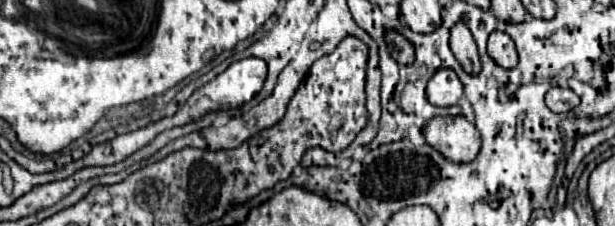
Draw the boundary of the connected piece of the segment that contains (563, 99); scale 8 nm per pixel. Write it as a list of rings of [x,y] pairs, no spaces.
[[[555,86],[546,93],[545,103],[551,111],[557,114],[567,114],[575,106],[579,106],[579,96],[569,88]]]

